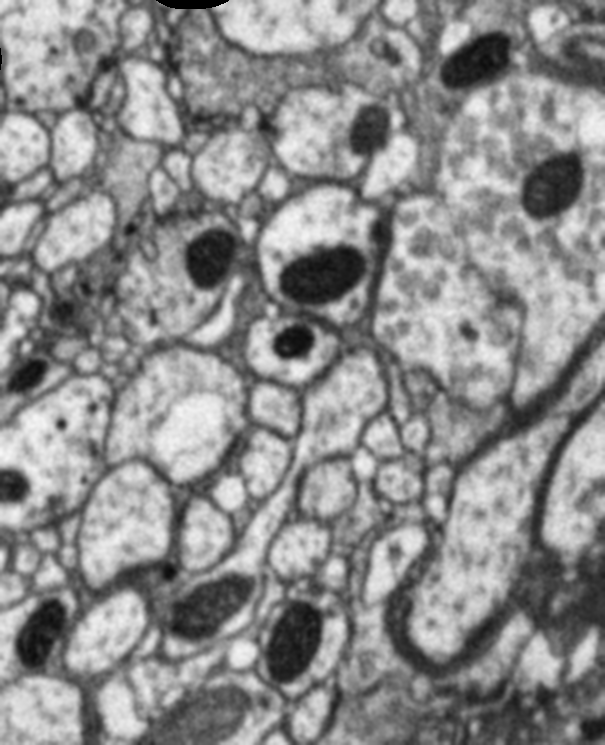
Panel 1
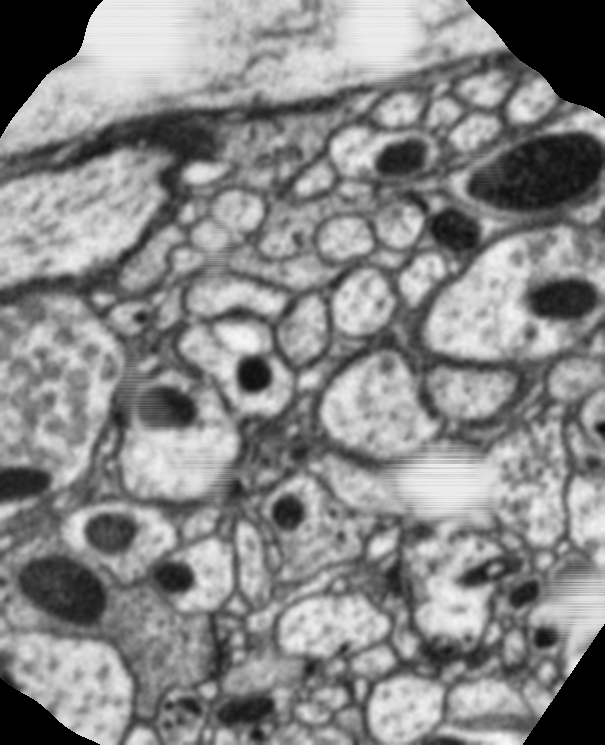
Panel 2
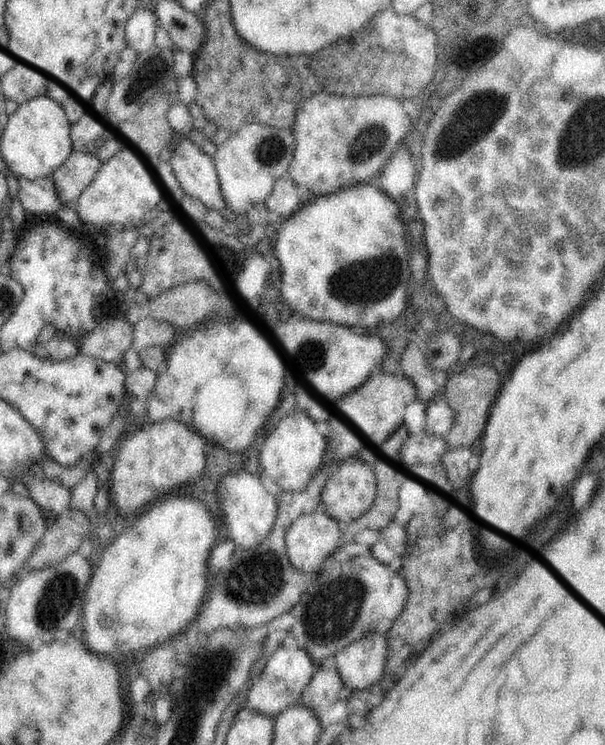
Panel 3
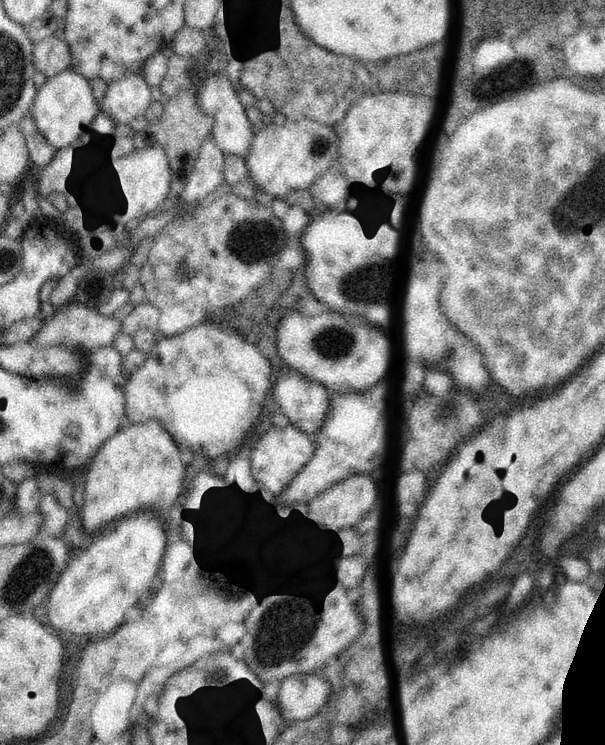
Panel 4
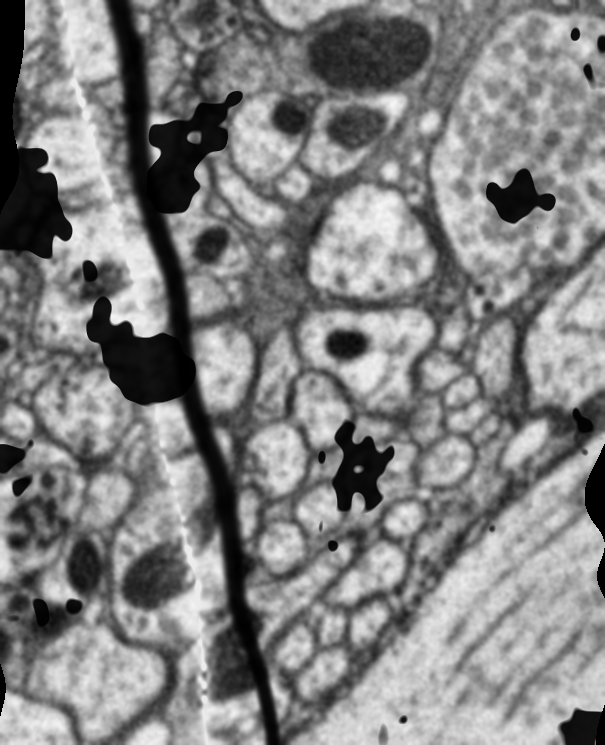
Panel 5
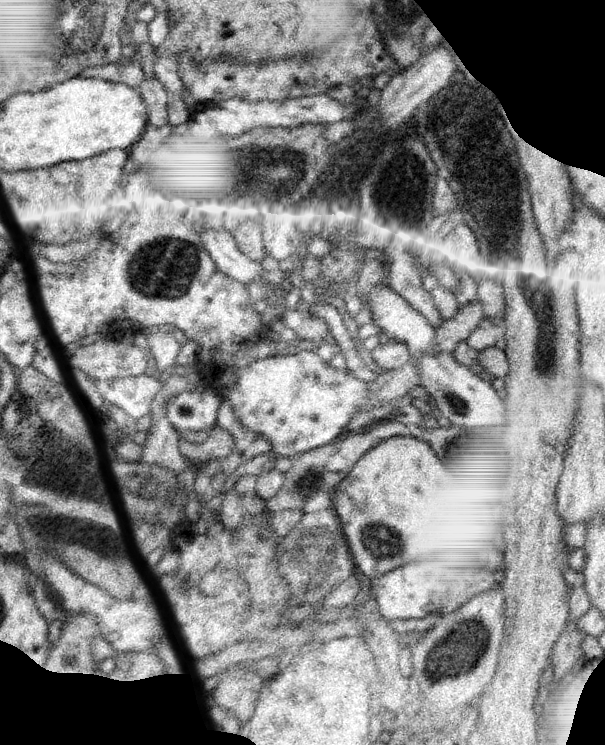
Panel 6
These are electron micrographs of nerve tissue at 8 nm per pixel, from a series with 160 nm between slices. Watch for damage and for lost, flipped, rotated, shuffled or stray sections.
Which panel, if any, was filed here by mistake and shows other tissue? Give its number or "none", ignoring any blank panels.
6

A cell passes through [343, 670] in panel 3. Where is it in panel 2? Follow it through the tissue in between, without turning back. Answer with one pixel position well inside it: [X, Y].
[403, 106]

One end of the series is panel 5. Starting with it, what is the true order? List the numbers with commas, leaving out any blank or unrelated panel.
5, 2, 3, 4, 1

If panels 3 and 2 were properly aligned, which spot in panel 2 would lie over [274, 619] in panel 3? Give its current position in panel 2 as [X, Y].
[474, 183]

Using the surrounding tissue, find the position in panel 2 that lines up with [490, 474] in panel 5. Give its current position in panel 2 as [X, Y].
[194, 171]

